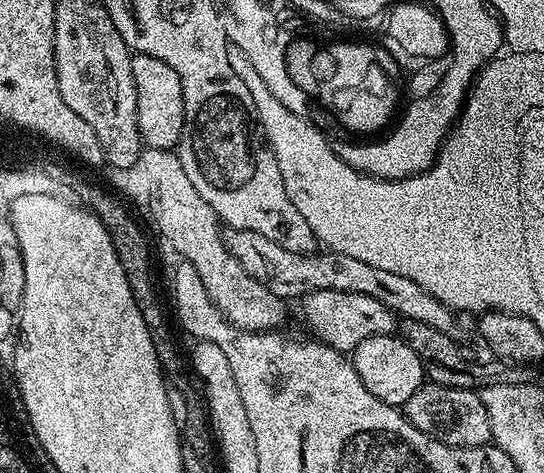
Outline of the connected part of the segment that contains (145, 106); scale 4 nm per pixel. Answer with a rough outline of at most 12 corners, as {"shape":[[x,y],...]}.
{"shape":[[154,55],[132,58],[138,131],[175,150],[186,119],[182,79]]}

